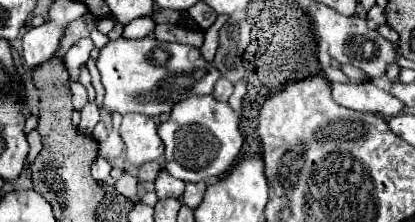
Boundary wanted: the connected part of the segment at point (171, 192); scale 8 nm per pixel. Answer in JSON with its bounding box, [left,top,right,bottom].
[156,169,184,201]

